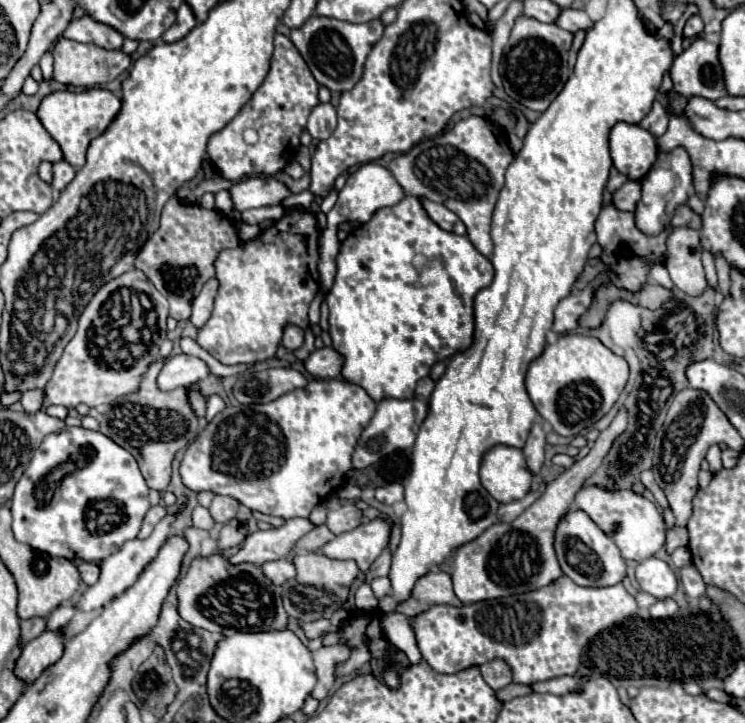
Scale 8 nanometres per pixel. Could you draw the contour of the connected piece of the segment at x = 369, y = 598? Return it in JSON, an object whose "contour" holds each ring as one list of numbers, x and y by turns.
{"contour":[[363,583,357,589,357,593,355,593,355,605,359,609,363,609,363,611,375,611,379,607,379,603,377,603,377,599,375,599,375,595,373,595,373,591,371,591,371,587,367,583]]}

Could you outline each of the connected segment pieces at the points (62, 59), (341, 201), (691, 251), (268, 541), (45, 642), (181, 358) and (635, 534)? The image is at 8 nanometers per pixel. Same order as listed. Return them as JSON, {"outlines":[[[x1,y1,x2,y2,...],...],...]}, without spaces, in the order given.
{"outlines":[[[59,37,53,45,53,57,55,57,55,71,53,71,53,79,57,79,59,83,65,85,73,85,73,87,93,87,93,85,101,85,101,83,109,83,115,77,119,77,131,63,131,57,125,55,123,51,107,51,107,49,99,49,97,45,85,45,85,43,77,43,65,37]],[[363,163,359,165,345,181,345,187,337,191,339,199,333,205,333,209,327,213,327,229,337,229,339,223,343,221,359,221,359,223,367,223,371,219,371,215,381,209,381,207,389,207,399,203,405,193,401,189,401,185,397,183,397,179,391,175,391,171,379,163]],[[687,225,675,227,667,237,665,267,673,283,685,293,703,293,707,287,701,265,701,239,699,231]],[[289,519,279,529,255,531,245,539,241,549,229,557,229,563,231,565,239,565,239,563,263,565,267,561,285,559,287,553,297,543,297,539,301,539,311,529,313,525,307,519]],[[43,631,35,641,29,641,19,659,15,661,13,673,25,685,31,685,47,665,53,665,63,655,63,633]],[[181,353,165,359,157,375,157,387,159,391,173,391,177,387,189,387,199,379,205,379,207,375,209,367,199,357]],[[591,485,591,487,579,489,579,493,575,495,575,503,617,543,625,559,643,561,647,557,653,557,665,545,667,527,661,511,657,509,655,503,647,501,641,495,635,495,633,491,607,493,607,489,599,489]]]}

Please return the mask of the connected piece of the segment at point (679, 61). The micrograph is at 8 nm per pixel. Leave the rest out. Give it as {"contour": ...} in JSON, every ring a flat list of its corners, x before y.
{"contour":[[697,37,681,55,677,55,669,69,673,91,683,97,697,95,711,101,725,95,717,49,719,47,715,43]]}

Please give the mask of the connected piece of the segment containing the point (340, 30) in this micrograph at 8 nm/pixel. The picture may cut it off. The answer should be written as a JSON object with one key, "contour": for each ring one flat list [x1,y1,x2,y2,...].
{"contour":[[311,15,301,29,291,31,291,41,313,71,317,83,329,87,331,91,343,93,347,89,353,89,363,75,363,61,371,51,371,45,375,45,381,35,383,23,379,19,367,23,347,23,331,17]]}

